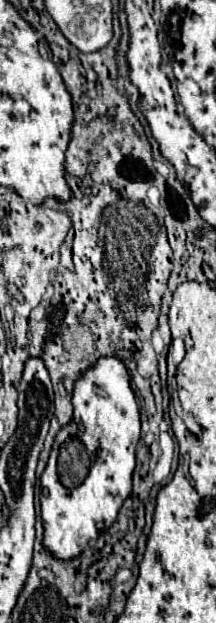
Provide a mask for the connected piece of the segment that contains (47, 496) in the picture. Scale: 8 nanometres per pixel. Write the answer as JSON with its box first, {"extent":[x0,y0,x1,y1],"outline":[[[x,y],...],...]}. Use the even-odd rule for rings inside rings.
{"extent":[41,356,139,560],"outline":[[[113,356],[99,358],[93,368],[81,374],[73,390],[73,408],[75,408],[73,421],[64,426],[56,435],[45,472],[41,474],[41,518],[43,518],[43,528],[45,528],[43,546],[57,560],[77,558],[83,552],[83,548],[89,544],[89,540],[97,538],[101,532],[111,528],[125,498],[131,494],[131,474],[135,468],[135,448],[139,442],[139,404],[137,404],[135,392],[129,386],[129,374],[125,370],[125,364],[119,358],[113,358]],[[72,437],[79,438],[83,446],[89,450],[91,466],[89,466],[89,474],[83,480],[83,484],[69,490],[59,482],[57,460],[61,446]]]}

